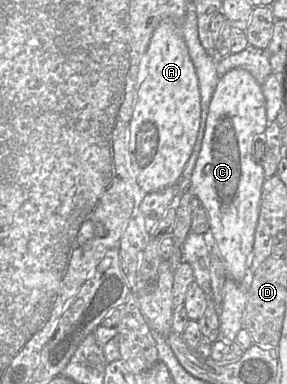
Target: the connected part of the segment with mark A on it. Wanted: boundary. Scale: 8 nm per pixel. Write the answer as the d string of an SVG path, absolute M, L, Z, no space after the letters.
M162 21L153 32L147 54L147 76L138 89L129 127L133 170L145 194L180 179L196 144L201 121L198 78L179 28L171 21Z

